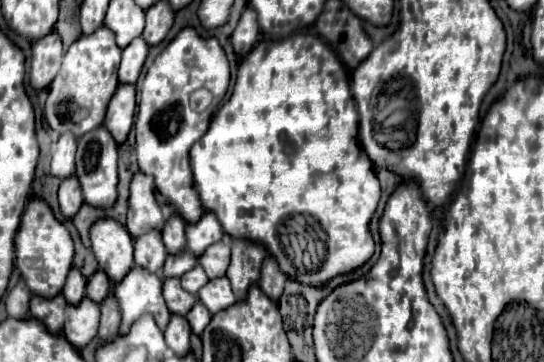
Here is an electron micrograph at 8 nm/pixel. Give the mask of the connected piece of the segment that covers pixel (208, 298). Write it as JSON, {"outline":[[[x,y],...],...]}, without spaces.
{"outline":[[[218,277],[218,279],[208,281],[198,291],[198,297],[210,309],[212,315],[226,309],[226,307],[230,307],[236,301],[234,293],[232,293],[232,287],[230,287],[230,281],[226,277]]]}

